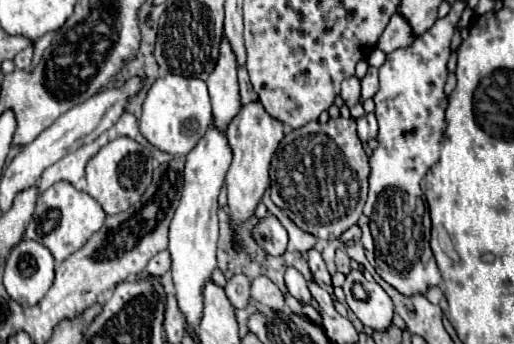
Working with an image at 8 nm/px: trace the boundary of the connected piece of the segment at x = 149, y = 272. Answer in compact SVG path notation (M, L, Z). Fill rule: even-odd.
M163 250L163 252L155 254L155 256L149 260L145 272L143 272L143 274L137 274L137 278L139 278L139 276L163 276L165 272L169 272L169 268L171 268L169 252Z

